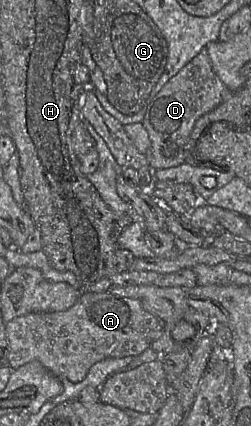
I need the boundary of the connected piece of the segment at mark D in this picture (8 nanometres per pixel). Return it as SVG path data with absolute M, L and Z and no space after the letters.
M207 46L204 47L197 56L166 82L154 97L149 97L146 113L142 121L151 142L149 150L145 153L149 166L158 170L175 167L184 163L186 157L186 145L196 121L204 114L220 105L230 93L232 93L232 91L226 87L214 72Z

